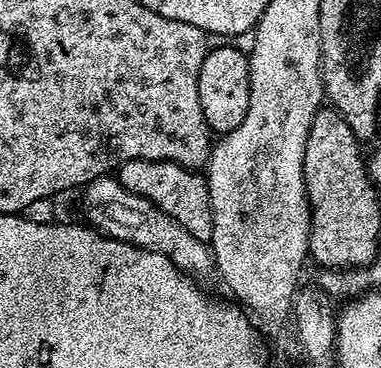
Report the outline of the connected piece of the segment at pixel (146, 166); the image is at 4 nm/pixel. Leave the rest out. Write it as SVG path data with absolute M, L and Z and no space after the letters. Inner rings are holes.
M128 161L116 170L117 180L127 187L129 193L146 197L171 219L175 219L195 239L209 243L213 239L213 208L209 198L209 182L200 172L185 169L176 161Z

